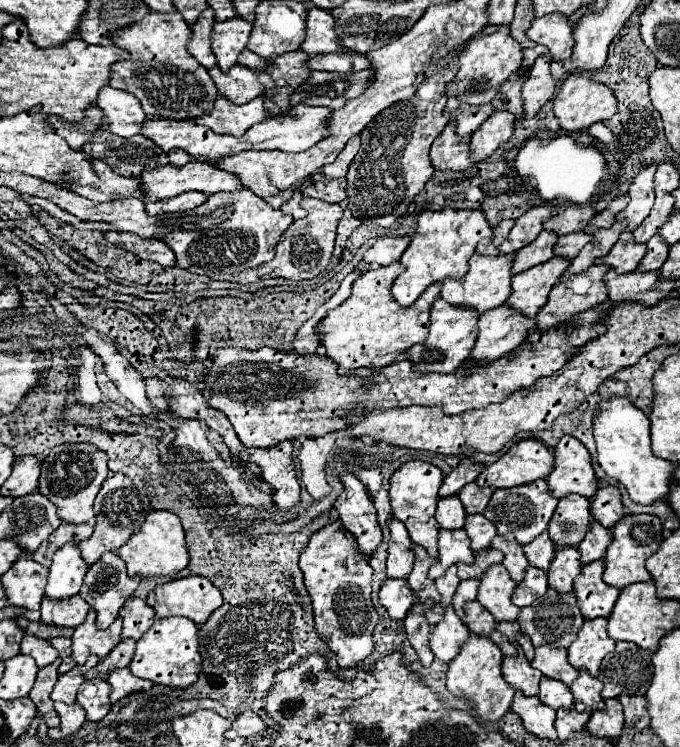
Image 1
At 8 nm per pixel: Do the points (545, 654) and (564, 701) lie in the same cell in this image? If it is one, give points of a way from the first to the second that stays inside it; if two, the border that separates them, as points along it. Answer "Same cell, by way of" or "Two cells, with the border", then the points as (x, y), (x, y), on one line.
Two cells, with the border (543, 676), (552, 679), (557, 679), (558, 681), (561, 681), (562, 683), (565, 683), (567, 686), (569, 686)

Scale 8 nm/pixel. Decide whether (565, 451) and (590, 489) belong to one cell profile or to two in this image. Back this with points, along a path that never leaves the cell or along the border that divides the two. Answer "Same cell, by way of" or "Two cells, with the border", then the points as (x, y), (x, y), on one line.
Same cell, by way of (581, 463), (587, 472)

